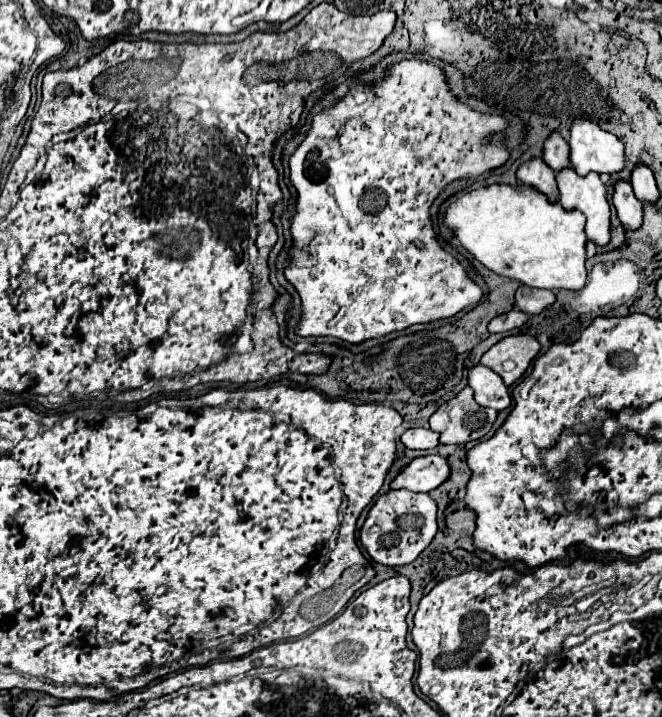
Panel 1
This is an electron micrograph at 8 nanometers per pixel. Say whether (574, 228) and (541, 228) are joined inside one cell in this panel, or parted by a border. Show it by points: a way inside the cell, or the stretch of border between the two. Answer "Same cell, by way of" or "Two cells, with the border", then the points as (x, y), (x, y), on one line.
Same cell, by way of (558, 233)

